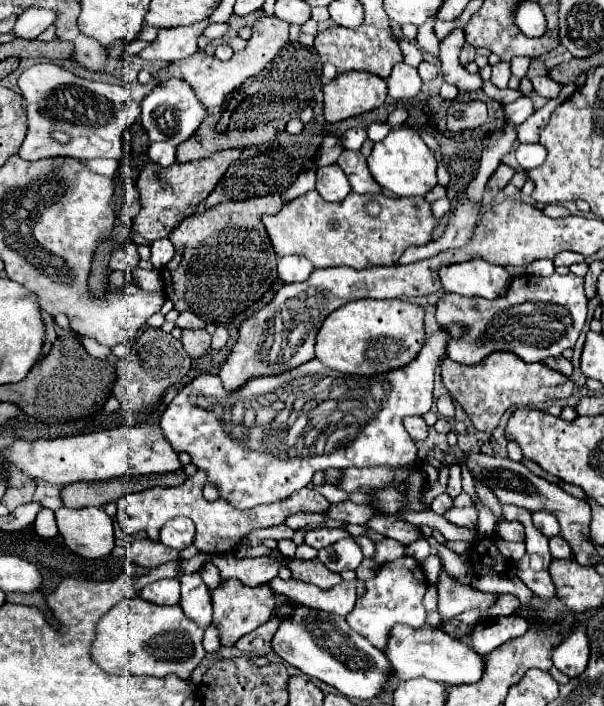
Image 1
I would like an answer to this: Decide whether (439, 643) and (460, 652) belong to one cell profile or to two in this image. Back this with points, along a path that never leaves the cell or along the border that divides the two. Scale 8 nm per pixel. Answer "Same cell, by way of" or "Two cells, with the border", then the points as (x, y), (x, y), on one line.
Same cell, by way of (449, 648)

